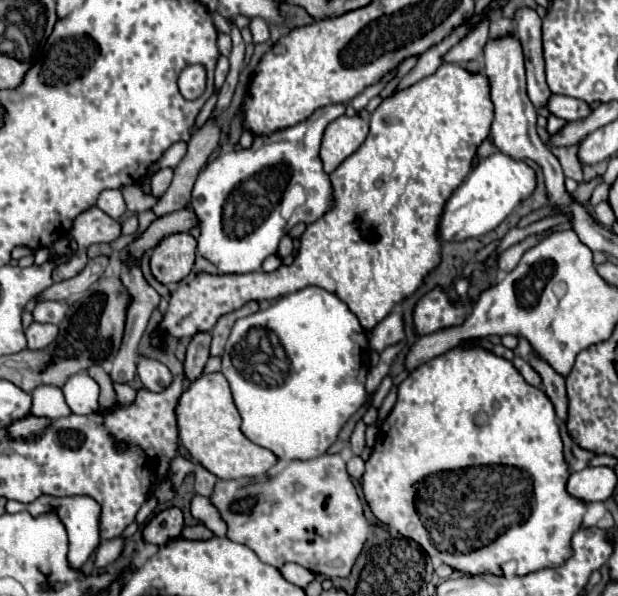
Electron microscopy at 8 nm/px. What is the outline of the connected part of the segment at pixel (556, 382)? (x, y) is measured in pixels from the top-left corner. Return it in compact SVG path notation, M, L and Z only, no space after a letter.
M534 351L530 353L530 365L540 373L542 377L542 385L546 395L550 397L550 401L554 403L556 415L558 419L566 419L566 411L568 411L568 399L566 399L566 385L564 385L564 377L560 373L556 373L544 359L540 359Z

